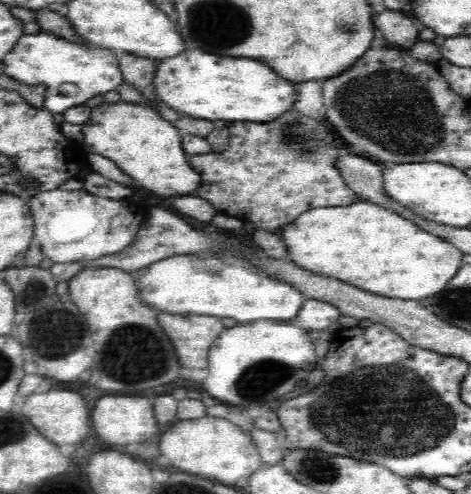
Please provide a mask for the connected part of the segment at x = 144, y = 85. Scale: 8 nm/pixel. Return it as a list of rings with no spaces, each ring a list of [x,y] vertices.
[[[120,52],[119,59],[124,81],[127,84],[133,84],[149,100],[156,102],[157,100],[154,100],[154,96],[152,96],[150,91],[150,80],[160,58]]]

